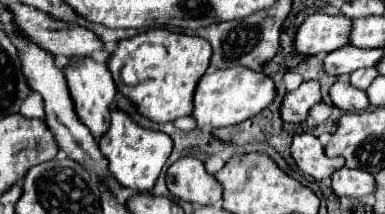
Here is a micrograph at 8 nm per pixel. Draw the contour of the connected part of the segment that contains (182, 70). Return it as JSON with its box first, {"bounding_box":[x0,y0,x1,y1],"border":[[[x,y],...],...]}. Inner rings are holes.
{"bounding_box":[107,29,211,123],"border":[[[167,29],[141,31],[129,39],[121,39],[111,53],[107,67],[117,89],[137,107],[141,115],[155,123],[167,123],[177,117],[191,115],[193,93],[197,81],[207,71],[211,47],[201,37],[169,33]]]}

